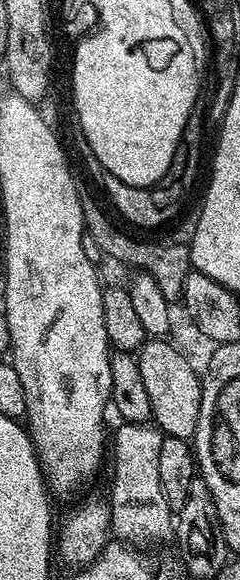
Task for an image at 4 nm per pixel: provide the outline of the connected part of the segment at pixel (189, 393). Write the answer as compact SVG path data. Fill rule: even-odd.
M161 336L150 337L136 351L135 357L143 385L147 387L147 397L151 399L152 421L157 429L170 438L192 439L199 424L202 375L191 368L172 341Z

